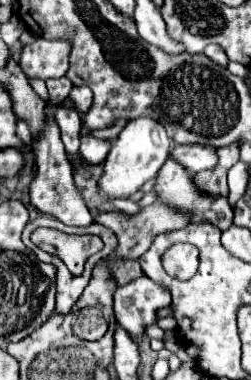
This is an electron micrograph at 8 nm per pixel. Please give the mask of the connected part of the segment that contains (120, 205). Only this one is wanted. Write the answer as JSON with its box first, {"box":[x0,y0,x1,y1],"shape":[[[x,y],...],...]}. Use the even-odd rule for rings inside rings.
{"box":[113,196,141,214],"shape":[[[137,196],[129,198],[127,202],[113,202],[113,206],[115,206],[117,210],[121,210],[121,212],[127,212],[127,214],[137,214],[137,212],[141,212],[139,198],[137,198]]]}

